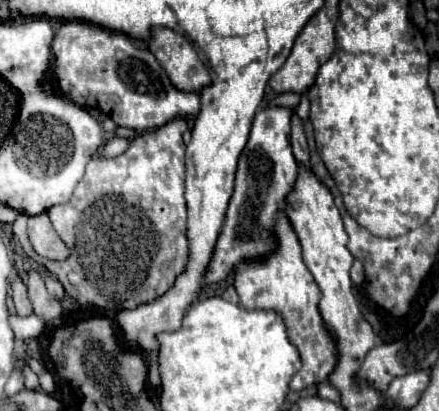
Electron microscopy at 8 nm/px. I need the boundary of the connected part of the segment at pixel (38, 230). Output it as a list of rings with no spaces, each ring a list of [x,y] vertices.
[[[47,213],[29,217],[29,241],[33,249],[49,259],[65,259],[69,257],[69,249],[65,249],[65,243],[57,237]]]

